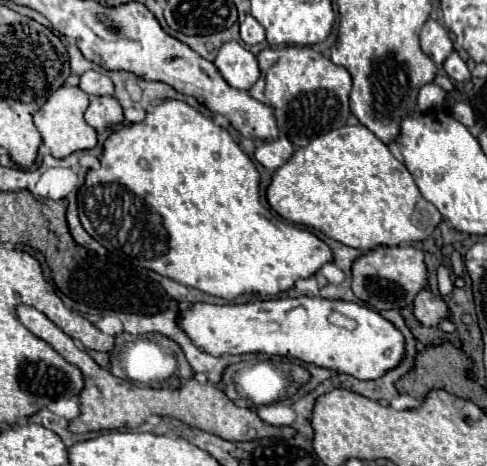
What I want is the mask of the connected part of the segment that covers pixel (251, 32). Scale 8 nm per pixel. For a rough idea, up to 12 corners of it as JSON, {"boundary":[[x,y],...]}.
{"boundary":[[255,17],[241,23],[241,39],[247,45],[265,41],[265,29]]}

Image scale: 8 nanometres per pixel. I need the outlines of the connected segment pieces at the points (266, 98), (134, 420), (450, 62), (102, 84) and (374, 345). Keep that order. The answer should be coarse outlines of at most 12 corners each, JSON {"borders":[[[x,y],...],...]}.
{"borders":[[[311,47],[259,55],[251,97],[305,147],[351,115],[351,75]],[[41,311],[19,321],[85,377],[69,431],[137,429],[177,417],[227,441],[287,427],[237,407],[215,385],[137,387],[99,367]],[[457,51],[445,59],[443,69],[449,79],[463,83],[471,77]],[[87,71],[79,85],[87,95],[113,95],[113,81]],[[351,301],[195,303],[209,355],[285,355],[357,379],[405,357],[403,333]]]}

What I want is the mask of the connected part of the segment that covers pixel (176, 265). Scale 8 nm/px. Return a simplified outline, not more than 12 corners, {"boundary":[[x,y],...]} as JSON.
{"boundary":[[163,101],[77,193],[107,251],[207,295],[333,261],[225,129]]}

